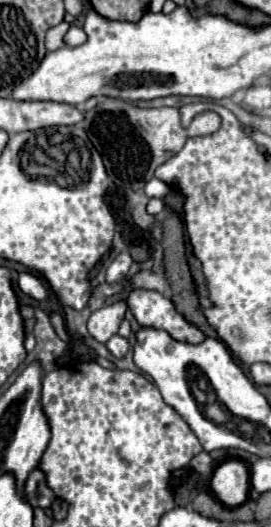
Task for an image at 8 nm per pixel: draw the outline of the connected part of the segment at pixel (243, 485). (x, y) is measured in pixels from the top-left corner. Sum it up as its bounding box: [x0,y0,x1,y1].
[209,459,251,509]

